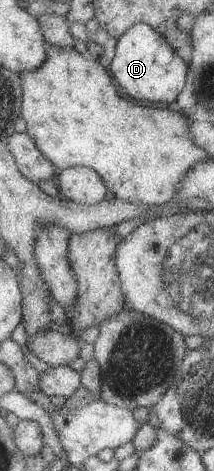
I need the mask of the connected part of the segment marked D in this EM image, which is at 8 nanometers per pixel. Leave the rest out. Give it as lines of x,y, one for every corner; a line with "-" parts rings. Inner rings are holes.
148,24
133,25
117,40
115,58
109,63
109,73
133,101
172,104
187,83
189,67
173,50
167,39

